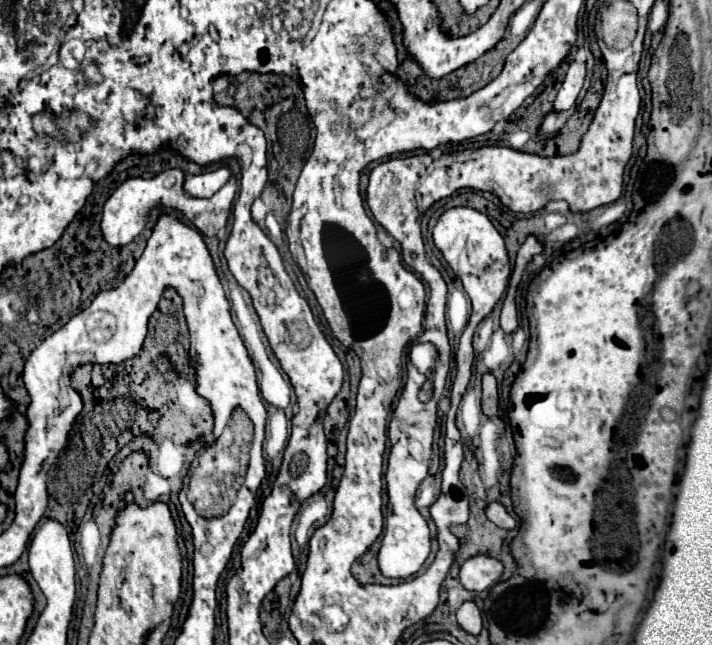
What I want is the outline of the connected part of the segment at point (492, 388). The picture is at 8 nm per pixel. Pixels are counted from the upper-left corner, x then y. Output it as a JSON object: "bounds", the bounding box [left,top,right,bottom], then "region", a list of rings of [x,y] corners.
{"bounds":[483,373,499,417],"region":[[[491,373],[483,377],[483,413],[487,417],[494,416],[499,410],[497,381]]]}

